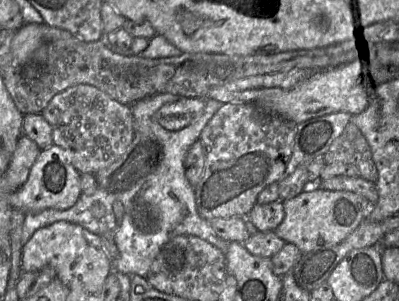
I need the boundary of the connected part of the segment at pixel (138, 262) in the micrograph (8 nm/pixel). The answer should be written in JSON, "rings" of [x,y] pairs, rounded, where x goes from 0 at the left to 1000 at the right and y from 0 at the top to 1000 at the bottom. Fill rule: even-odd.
{"rings":[[[391,312],[328,349],[336,402],[336,452],[351,449],[393,465],[409,495],[409,525],[393,558],[336,621],[308,638],[281,641],[253,621],[228,648],[203,645],[193,671],[173,694],[113,694],[100,704],[63,708],[55,754],[55,817],[83,774],[145,734],[201,748],[253,791],[281,791],[298,834],[288,904],[321,917],[368,920],[378,884],[404,827],[429,794],[449,781],[504,791],[569,837],[574,807],[551,794],[531,761],[526,734],[501,718],[494,698],[484,621],[464,585],[461,535],[474,492],[499,465],[501,449],[556,342],[516,322],[506,382],[459,429],[421,435],[398,415],[386,379],[414,346],[444,336],[454,322],[431,312]],[[236,674],[253,674],[263,714],[246,728],[226,694]]]}

